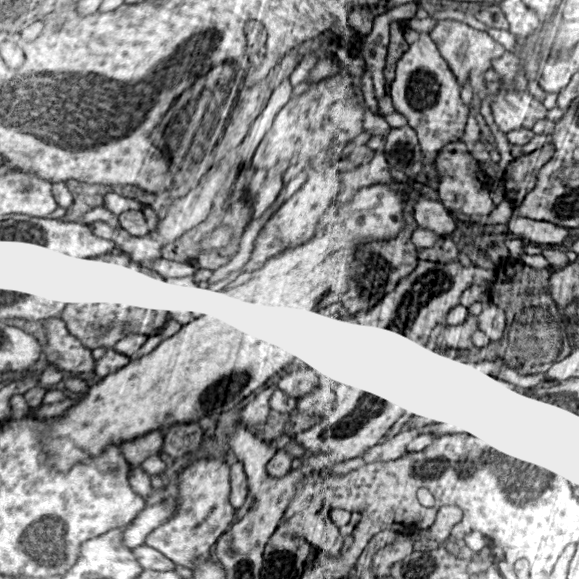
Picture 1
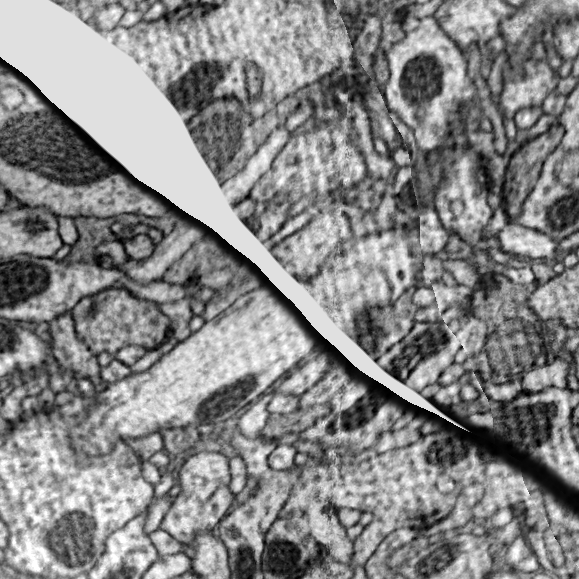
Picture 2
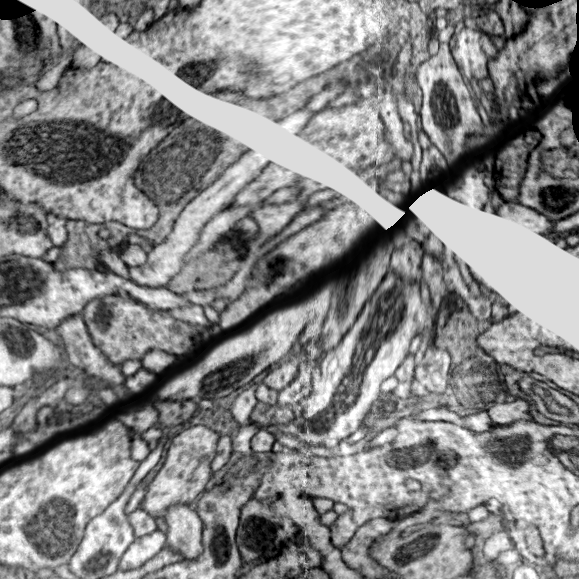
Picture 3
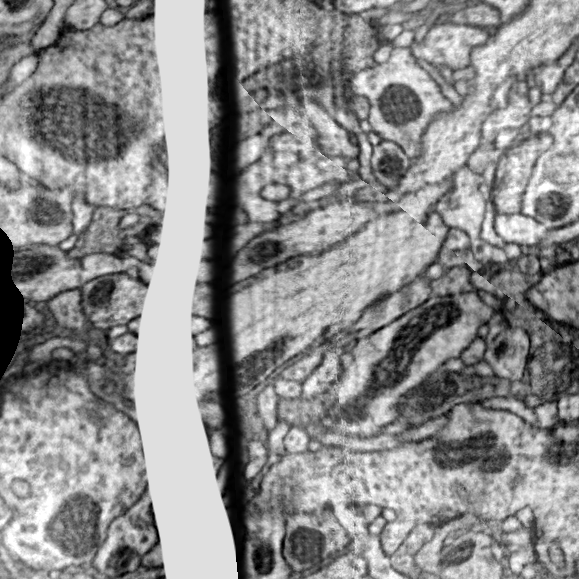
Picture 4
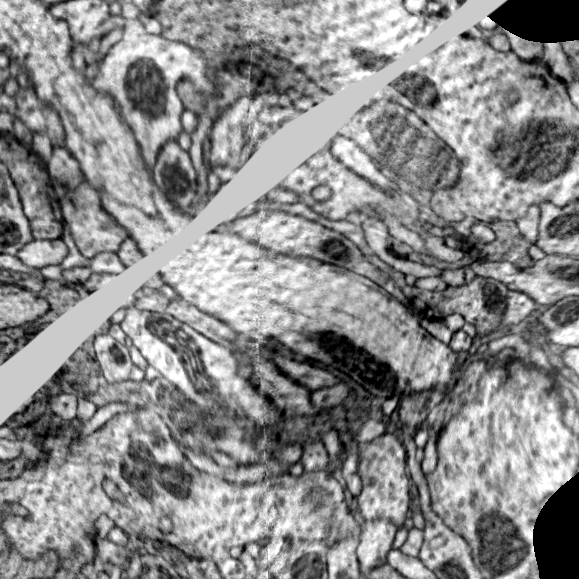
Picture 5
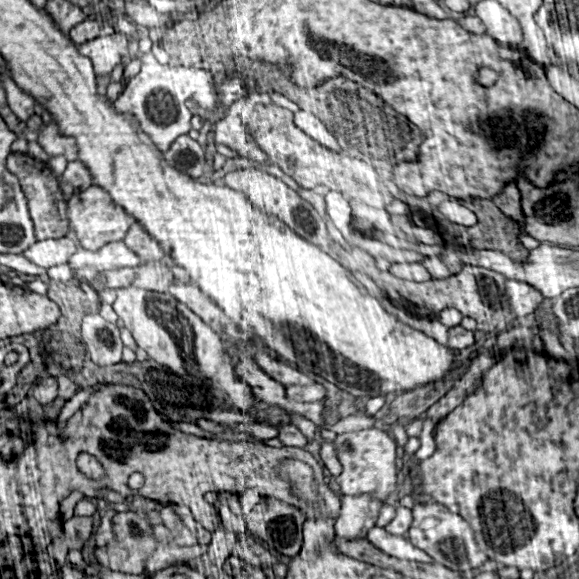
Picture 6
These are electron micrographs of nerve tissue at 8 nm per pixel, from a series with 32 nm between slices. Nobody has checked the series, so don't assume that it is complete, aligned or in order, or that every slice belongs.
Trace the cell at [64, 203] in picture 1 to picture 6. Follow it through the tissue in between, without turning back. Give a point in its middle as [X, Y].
[507, 202]

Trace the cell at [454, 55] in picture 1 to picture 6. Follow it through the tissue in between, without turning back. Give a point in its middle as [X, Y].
[107, 52]

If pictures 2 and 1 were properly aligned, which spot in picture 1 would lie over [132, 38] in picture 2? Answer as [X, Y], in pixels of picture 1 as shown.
[114, 21]

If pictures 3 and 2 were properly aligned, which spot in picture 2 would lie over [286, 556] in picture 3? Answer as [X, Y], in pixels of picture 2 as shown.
[311, 577]

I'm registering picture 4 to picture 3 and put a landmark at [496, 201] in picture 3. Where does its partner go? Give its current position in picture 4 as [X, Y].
[495, 214]

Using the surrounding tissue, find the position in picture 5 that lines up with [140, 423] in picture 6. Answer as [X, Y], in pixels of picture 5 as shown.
[161, 454]

